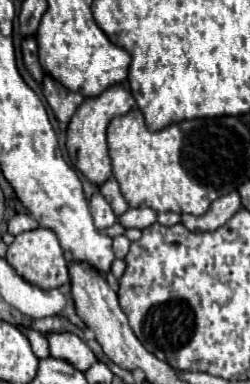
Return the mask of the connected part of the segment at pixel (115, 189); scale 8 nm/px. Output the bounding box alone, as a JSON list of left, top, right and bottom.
[100,177,128,217]

